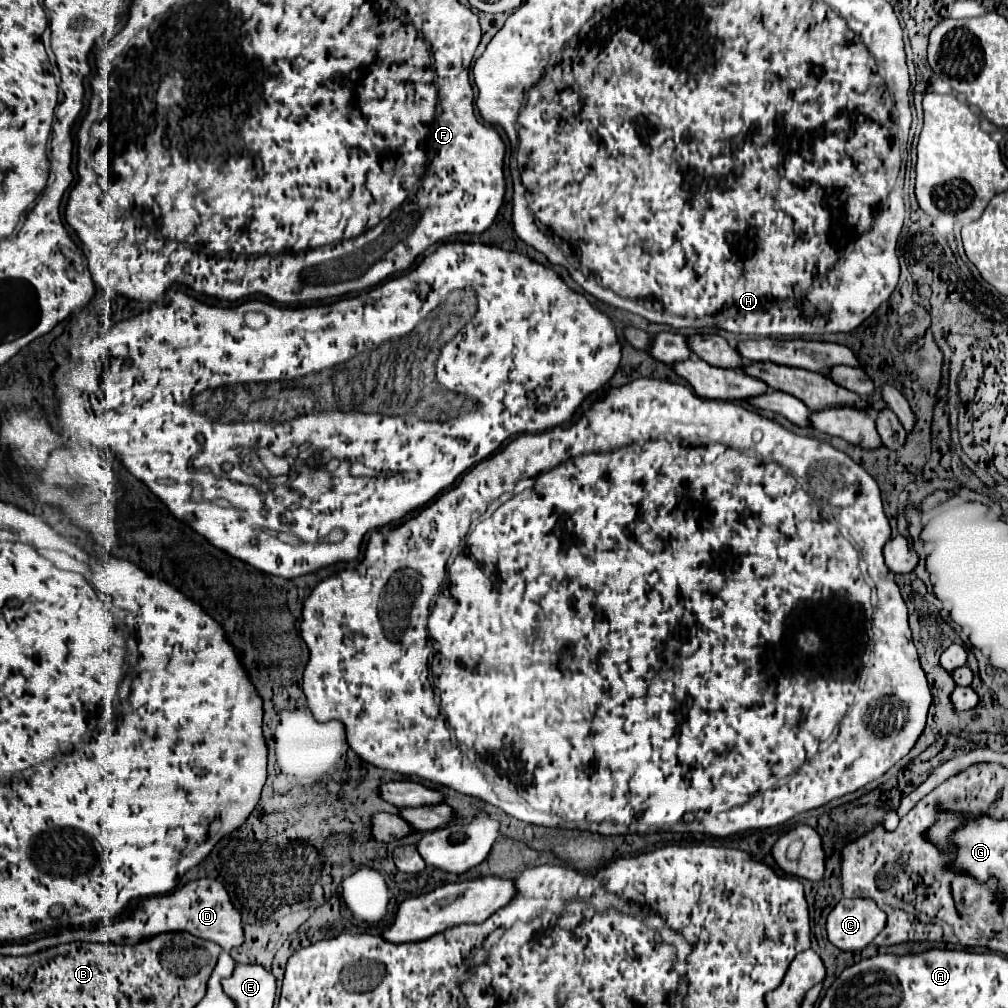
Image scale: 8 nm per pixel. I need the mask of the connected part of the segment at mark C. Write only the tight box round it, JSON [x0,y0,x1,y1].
[827,898,885,952]

